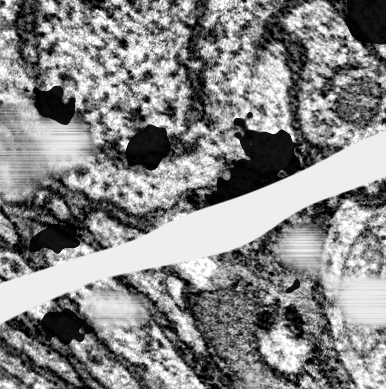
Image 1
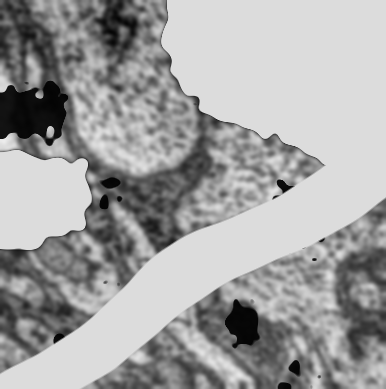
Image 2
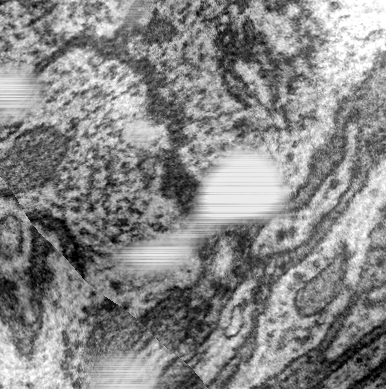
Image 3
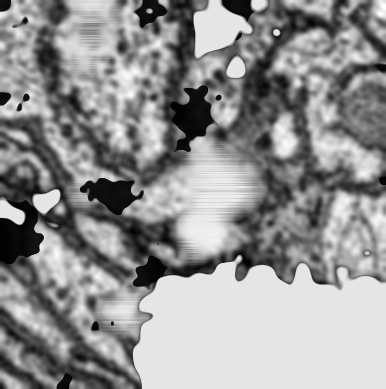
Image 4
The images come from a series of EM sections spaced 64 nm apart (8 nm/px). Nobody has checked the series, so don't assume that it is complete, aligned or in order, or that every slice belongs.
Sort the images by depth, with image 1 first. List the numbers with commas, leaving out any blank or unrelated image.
1, 4, 3, 2

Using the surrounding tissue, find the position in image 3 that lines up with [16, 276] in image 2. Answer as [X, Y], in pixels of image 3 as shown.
[371, 303]

